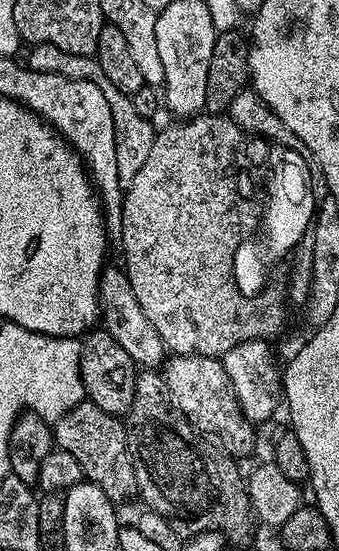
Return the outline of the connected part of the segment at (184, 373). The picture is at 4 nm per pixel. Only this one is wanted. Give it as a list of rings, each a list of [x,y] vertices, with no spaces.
[[[177,354],[167,359],[162,373],[164,381],[168,383],[168,393],[172,401],[184,413],[187,422],[201,435],[214,440],[215,445],[225,455],[248,454],[255,448],[253,423],[242,412],[221,359],[197,354]]]

